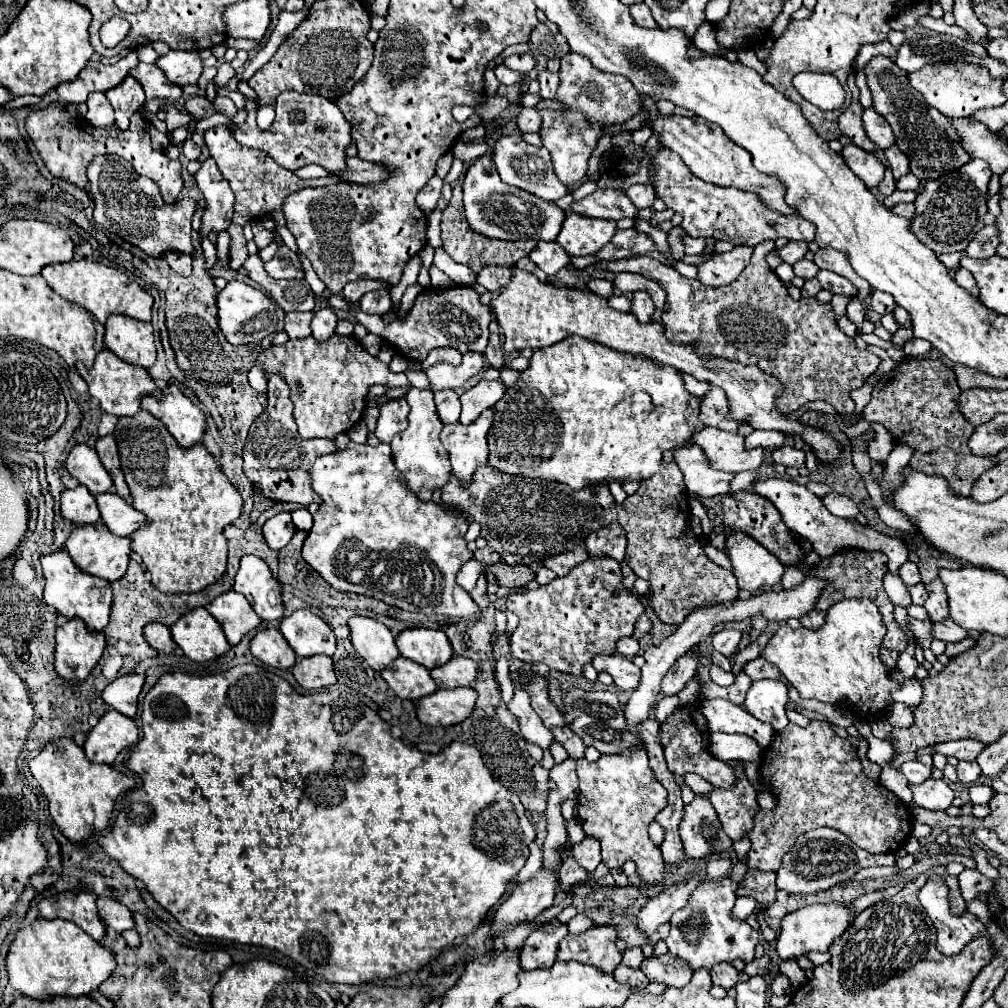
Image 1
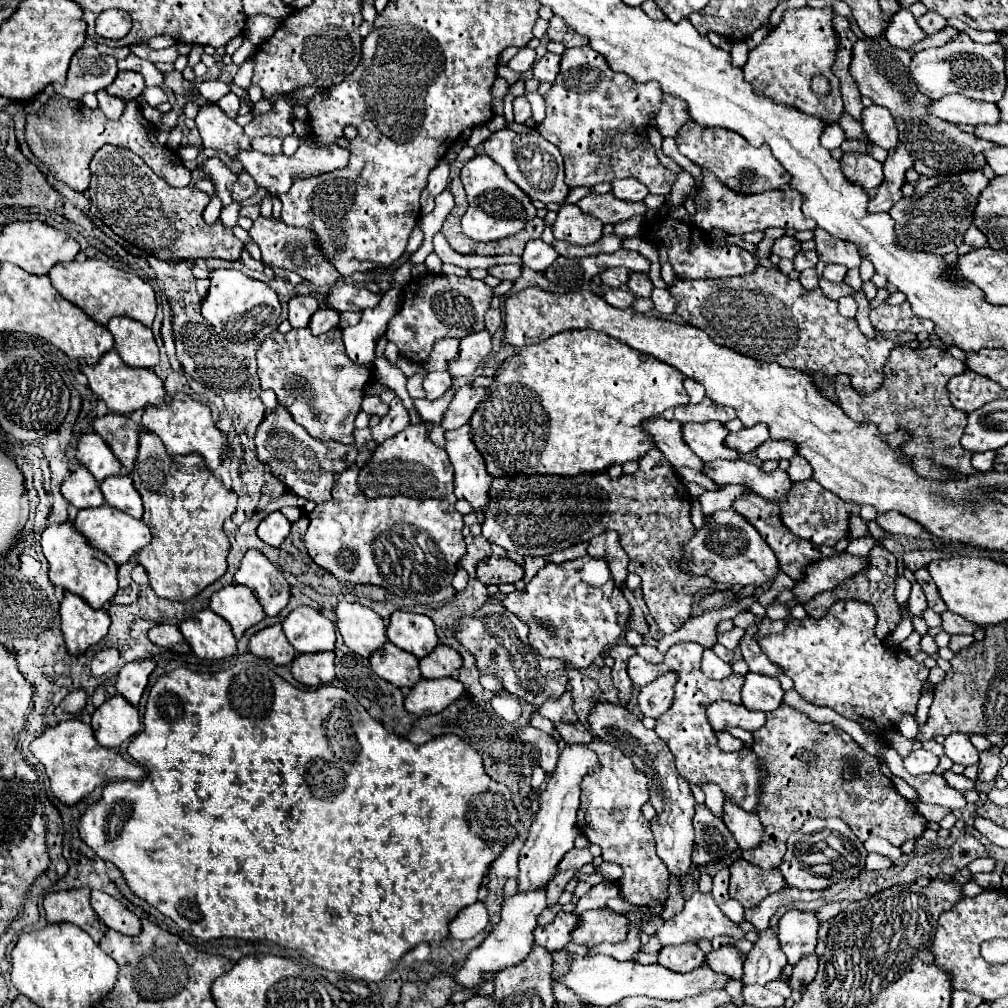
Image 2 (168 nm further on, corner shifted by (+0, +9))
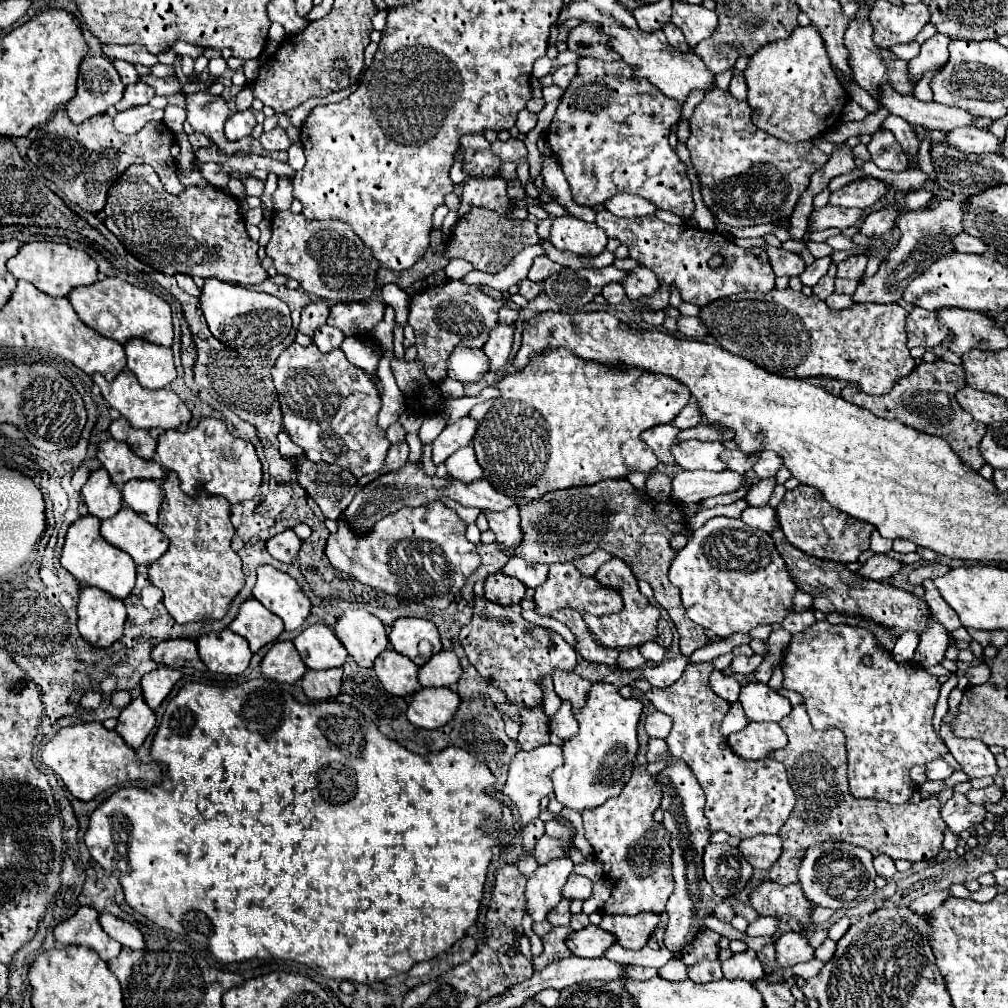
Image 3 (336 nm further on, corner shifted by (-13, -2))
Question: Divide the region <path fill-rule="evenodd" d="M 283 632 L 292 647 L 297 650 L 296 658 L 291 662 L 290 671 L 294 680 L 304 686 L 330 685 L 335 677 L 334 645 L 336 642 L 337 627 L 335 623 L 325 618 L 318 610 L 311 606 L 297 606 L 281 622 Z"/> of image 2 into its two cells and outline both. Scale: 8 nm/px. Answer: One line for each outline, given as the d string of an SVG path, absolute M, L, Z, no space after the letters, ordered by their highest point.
M297 606L281 622L283 632L297 653L334 651L337 627L311 606Z
M333 651L297 653L291 662L290 671L294 680L304 686L330 685L335 677L334 658Z

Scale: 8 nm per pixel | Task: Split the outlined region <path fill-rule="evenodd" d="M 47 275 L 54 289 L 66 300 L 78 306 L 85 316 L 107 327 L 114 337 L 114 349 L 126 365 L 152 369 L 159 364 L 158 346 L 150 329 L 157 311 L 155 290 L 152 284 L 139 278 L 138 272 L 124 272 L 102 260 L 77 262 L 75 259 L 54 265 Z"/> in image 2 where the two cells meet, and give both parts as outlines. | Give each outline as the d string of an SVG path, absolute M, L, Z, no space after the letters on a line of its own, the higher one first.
M75 259L54 265L47 275L57 292L101 326L107 327L108 321L117 317L137 320L147 327L152 326L154 322L157 311L154 287L139 278L136 271L124 272L97 259L87 259L86 262L77 262Z
M125 317L111 318L107 330L114 337L114 349L132 368L152 369L160 362L158 346L150 327Z

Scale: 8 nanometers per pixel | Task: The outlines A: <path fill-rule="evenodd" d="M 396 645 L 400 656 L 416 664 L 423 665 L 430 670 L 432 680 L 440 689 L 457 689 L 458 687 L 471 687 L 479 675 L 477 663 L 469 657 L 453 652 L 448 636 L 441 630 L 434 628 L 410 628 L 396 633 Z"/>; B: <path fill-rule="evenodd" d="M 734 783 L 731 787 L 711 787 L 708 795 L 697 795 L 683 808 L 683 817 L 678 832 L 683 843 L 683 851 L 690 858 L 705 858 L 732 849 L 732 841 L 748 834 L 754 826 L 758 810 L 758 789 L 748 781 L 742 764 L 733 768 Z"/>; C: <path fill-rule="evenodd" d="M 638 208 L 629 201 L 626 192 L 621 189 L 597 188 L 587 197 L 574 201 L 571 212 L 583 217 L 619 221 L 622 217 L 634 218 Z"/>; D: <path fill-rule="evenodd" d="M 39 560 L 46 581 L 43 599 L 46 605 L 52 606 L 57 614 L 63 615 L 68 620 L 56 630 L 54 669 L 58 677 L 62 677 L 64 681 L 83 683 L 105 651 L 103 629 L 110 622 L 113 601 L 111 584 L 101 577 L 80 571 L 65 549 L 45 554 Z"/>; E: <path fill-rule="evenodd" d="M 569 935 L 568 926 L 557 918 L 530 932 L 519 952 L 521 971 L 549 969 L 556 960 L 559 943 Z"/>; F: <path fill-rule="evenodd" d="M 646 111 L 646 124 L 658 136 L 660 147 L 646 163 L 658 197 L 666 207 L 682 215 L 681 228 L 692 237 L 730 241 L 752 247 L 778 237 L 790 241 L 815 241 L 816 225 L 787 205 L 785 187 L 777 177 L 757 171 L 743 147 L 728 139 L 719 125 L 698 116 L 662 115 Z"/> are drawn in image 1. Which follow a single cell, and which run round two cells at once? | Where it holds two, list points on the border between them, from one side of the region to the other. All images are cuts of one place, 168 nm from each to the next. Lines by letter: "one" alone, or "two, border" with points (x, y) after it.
A: two, border (455, 654), (446, 663), (439, 664), (430, 670)
B: two, border (707, 796), (721, 827), (732, 840)
C: one
D: two, border (68, 620), (78, 617), (89, 630), (102, 632)
E: one
F: two, border (660, 146), (675, 152), (701, 180), (752, 192), (768, 208), (784, 215), (798, 215)

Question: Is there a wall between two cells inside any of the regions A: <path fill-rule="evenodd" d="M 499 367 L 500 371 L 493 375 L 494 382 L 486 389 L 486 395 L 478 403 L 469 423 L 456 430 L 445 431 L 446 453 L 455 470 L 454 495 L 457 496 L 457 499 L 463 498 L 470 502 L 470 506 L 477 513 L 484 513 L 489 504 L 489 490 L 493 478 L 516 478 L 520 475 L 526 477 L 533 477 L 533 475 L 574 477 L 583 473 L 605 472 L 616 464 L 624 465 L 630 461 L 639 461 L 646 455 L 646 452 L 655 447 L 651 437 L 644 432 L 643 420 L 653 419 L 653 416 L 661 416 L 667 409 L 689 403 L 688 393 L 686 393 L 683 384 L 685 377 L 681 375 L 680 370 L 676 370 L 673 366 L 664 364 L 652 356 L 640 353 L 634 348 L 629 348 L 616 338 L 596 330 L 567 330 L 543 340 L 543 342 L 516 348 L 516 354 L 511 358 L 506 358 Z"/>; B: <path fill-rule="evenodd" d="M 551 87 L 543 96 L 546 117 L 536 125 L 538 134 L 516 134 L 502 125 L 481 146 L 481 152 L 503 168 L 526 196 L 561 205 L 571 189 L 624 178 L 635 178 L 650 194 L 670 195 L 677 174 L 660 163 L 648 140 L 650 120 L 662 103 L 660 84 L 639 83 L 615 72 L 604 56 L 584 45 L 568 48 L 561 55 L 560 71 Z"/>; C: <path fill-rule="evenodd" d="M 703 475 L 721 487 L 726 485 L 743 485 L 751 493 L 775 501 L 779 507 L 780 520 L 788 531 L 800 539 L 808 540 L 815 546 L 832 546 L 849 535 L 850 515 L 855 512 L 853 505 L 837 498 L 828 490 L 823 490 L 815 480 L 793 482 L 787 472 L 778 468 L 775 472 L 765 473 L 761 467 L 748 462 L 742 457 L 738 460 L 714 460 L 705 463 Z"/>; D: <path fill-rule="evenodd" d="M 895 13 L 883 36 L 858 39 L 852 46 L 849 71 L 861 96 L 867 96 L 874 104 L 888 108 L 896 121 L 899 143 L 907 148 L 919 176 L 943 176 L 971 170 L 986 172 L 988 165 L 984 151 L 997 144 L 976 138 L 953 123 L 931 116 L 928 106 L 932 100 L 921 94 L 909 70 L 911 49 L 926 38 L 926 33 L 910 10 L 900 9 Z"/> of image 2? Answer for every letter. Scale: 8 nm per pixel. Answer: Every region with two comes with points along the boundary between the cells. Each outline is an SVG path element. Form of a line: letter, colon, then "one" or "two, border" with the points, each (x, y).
A: two, border (469, 422), (471, 440), (479, 451), (485, 469), (493, 477)
B: two, border (538, 133), (545, 137), (562, 156), (564, 182), (571, 188)
C: two, border (793, 483), (781, 498), (774, 500)
D: two, border (883, 35), (892, 45), (910, 51)

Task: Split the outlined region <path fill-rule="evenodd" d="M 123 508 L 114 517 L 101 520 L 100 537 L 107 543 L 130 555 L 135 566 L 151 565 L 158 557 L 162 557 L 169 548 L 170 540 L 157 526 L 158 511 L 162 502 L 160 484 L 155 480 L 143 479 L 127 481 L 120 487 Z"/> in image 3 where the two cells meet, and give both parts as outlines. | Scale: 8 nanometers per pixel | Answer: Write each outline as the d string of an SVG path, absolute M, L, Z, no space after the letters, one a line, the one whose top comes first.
M152 479L132 480L123 484L120 490L124 506L132 508L145 521L157 526L162 502L160 484Z
M123 506L114 517L101 520L100 537L107 543L130 555L135 566L151 565L169 548L170 540L156 525L151 525Z

